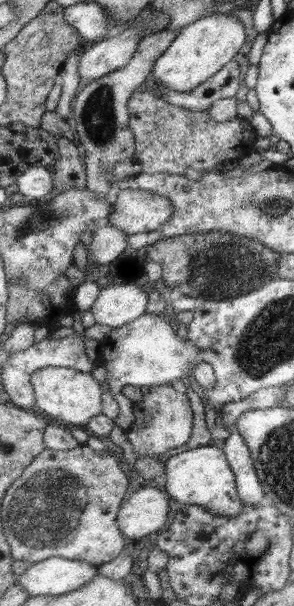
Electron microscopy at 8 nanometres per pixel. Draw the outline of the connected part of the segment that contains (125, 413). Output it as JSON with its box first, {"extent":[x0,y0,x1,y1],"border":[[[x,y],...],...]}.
{"extent":[98,315,200,431],"border":[[[148,315],[135,319],[126,326],[111,329],[107,337],[99,343],[98,363],[106,367],[107,387],[118,403],[119,415],[115,422],[119,431],[127,431],[134,423],[134,403],[123,394],[123,388],[133,386],[149,389],[166,386],[174,381],[186,381],[189,372],[195,371],[200,349],[191,340],[182,341],[174,332],[174,324],[165,315]]]}

